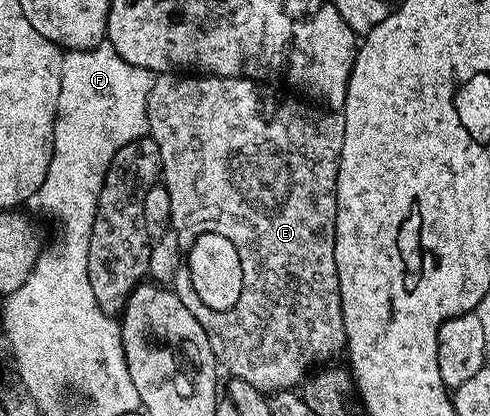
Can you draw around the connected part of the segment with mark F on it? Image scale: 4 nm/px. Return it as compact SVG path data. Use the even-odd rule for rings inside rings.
M109 43L97 45L94 49L71 49L67 52L63 59L63 75L60 80L60 97L58 110L55 113L55 141L52 147L51 162L48 165L44 183L36 196L37 202L40 201L41 207L53 217L58 223L58 240L51 245L48 251L50 257L67 256L68 251L72 251L73 256L86 257L89 252L89 244L92 239L92 226L95 222L96 207L98 206L100 189L104 183L104 175L108 171L108 167L112 163L112 155L116 155L116 151L120 151L120 147L124 147L124 143L132 143L140 137L149 134L149 125L147 123L147 107L148 95L151 91L151 83L153 74L147 69L136 67L132 63L128 63L117 53Z

